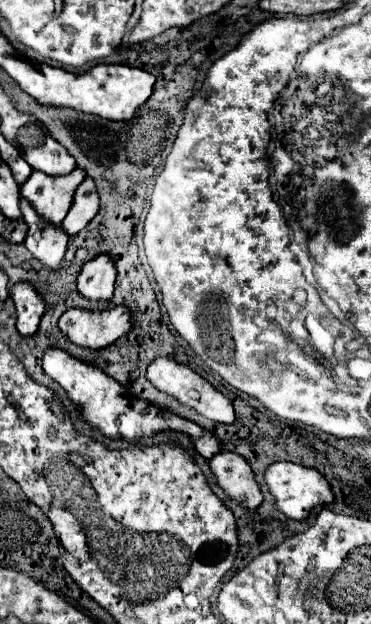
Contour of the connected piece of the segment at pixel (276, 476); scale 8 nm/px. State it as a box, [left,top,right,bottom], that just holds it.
[264,462,334,520]

